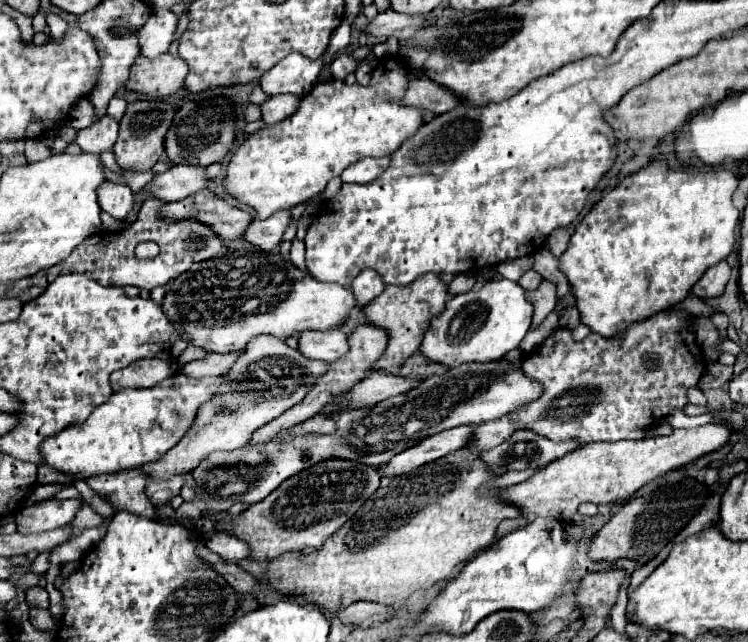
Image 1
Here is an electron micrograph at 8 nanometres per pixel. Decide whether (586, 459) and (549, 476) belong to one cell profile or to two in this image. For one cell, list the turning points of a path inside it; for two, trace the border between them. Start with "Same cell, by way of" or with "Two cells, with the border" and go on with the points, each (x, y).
Same cell, by way of (567, 473)

